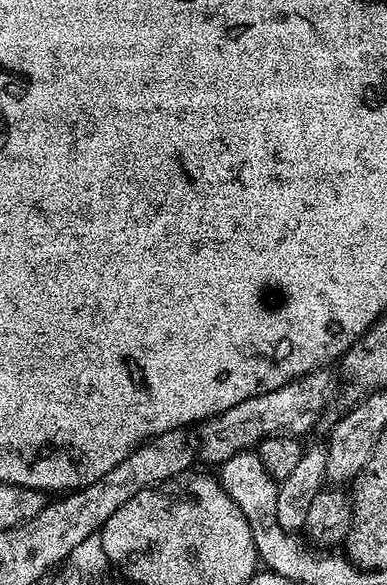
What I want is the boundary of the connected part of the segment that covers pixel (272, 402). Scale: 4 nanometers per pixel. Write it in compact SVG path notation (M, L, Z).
M326 368L317 369L296 381L285 383L285 387L277 387L277 391L245 399L245 403L237 403L229 407L229 411L202 422L197 429L198 456L217 467L233 455L254 450L267 437L309 432L331 401L331 377L327 372Z

